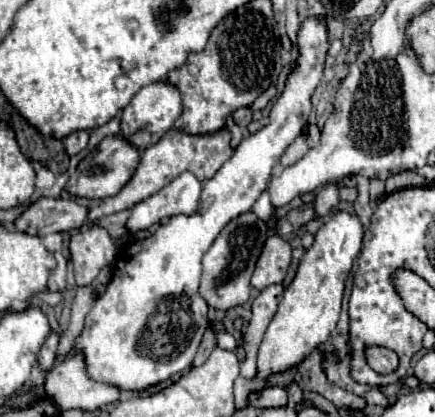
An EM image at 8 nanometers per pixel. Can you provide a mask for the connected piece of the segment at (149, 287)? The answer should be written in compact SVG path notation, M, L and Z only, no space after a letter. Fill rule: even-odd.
M306 19L298 33L298 65L272 107L270 123L246 137L220 171L204 183L196 213L172 217L154 235L136 241L118 257L112 281L96 299L86 315L82 333L74 341L74 351L84 355L90 379L120 391L144 391L192 367L202 335L208 329L208 305L198 293L202 255L230 219L252 209L260 193L266 191L280 155L302 133L312 109L310 97L324 73L328 39L322 21Z

